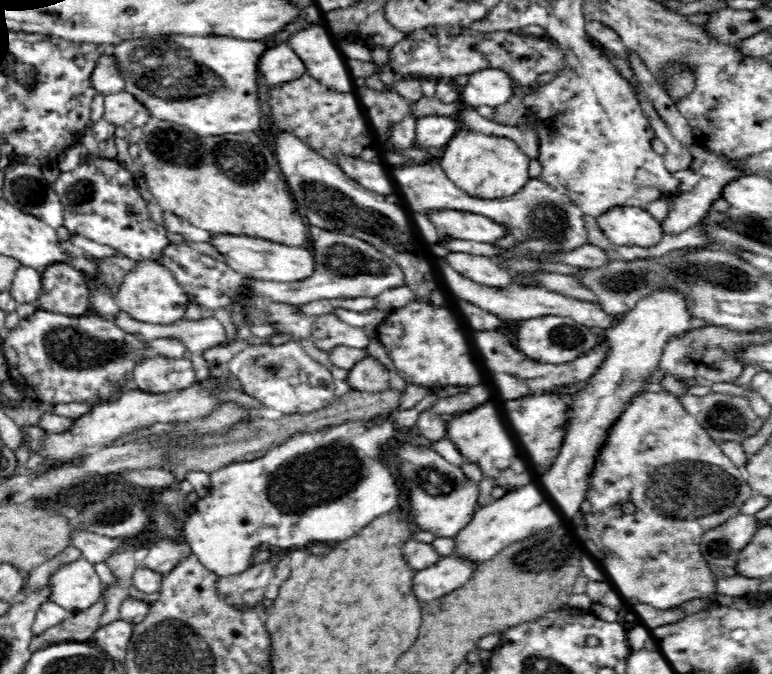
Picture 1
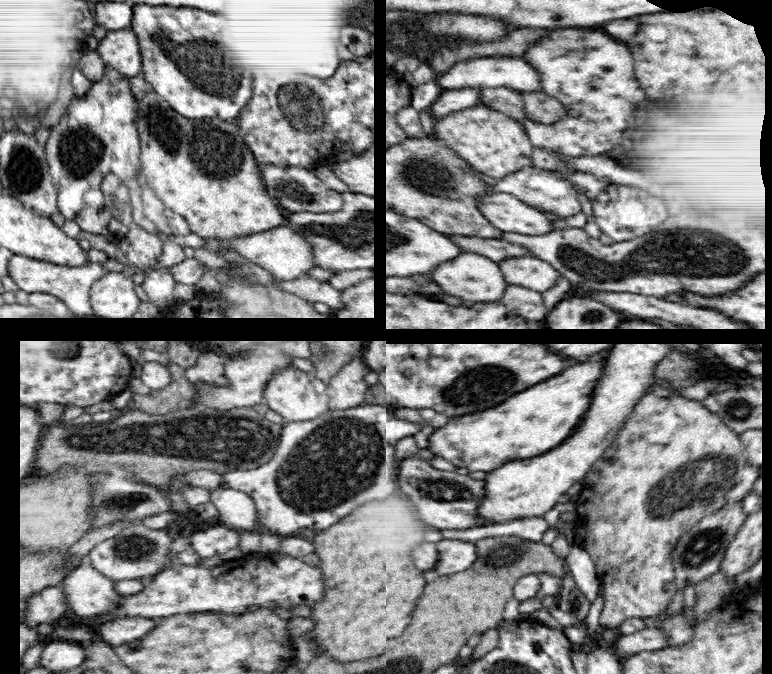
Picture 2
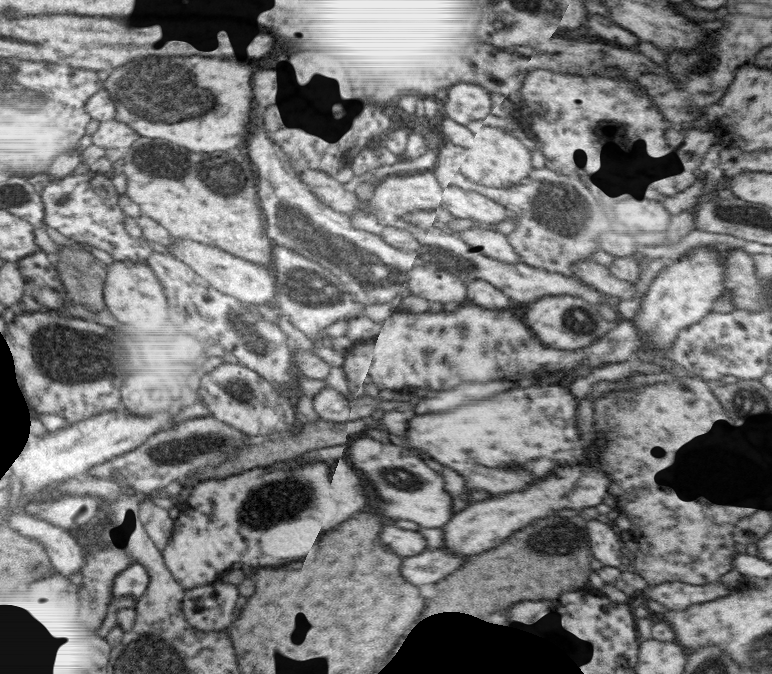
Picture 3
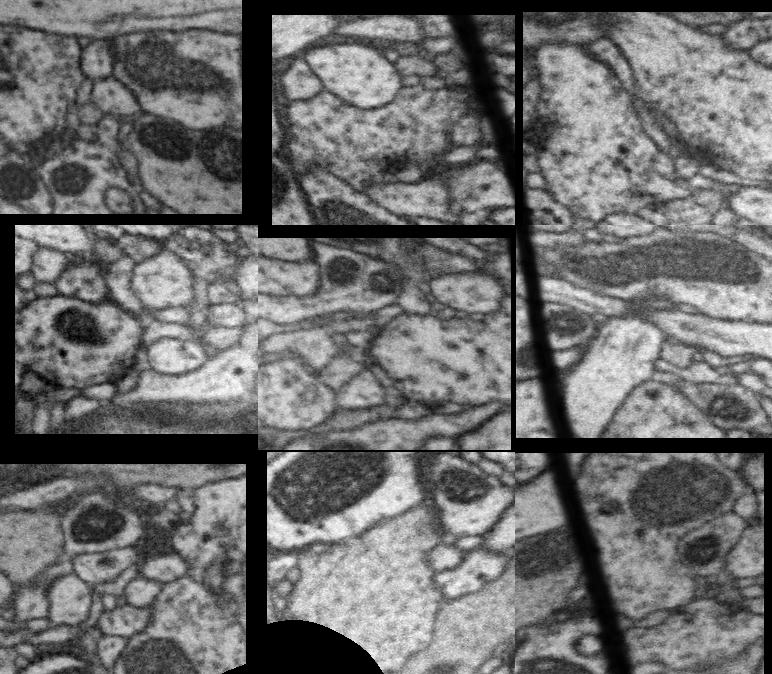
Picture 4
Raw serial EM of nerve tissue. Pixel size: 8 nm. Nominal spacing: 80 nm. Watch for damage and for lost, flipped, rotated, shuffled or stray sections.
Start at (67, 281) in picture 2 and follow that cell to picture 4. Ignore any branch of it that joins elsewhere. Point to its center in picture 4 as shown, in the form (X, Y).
(48, 265)

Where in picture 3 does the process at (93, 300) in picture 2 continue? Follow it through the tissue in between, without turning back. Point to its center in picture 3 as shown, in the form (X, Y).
(134, 295)

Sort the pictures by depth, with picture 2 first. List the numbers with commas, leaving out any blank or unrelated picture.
2, 4, 1, 3

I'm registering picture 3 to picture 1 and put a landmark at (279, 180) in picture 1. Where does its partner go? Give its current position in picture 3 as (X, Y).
(258, 199)

